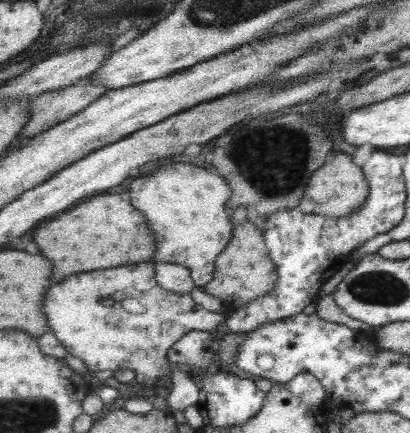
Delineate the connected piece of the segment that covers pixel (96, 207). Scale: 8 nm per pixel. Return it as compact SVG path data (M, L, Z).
M119 194L97 196L71 212L59 214L57 220L45 224L45 232L47 234L41 234L39 226L35 232L35 242L47 258L57 260L53 282L67 280L79 272L151 262L155 254L153 232L147 228L145 218Z

